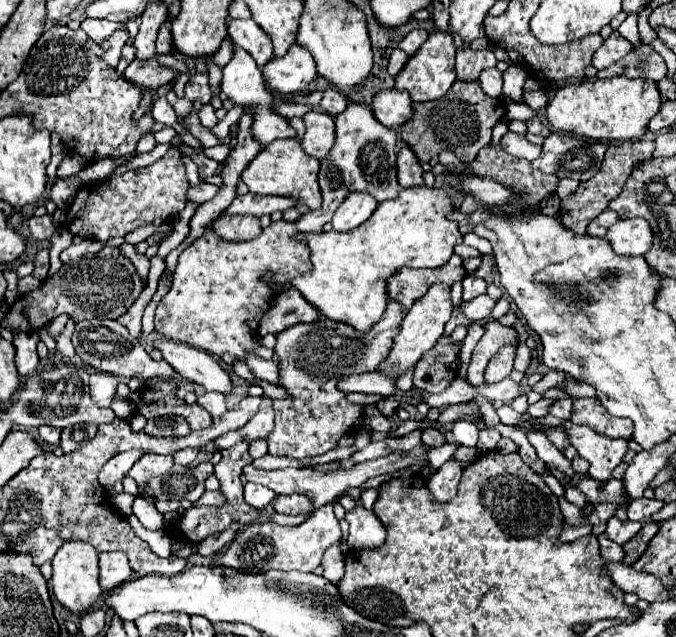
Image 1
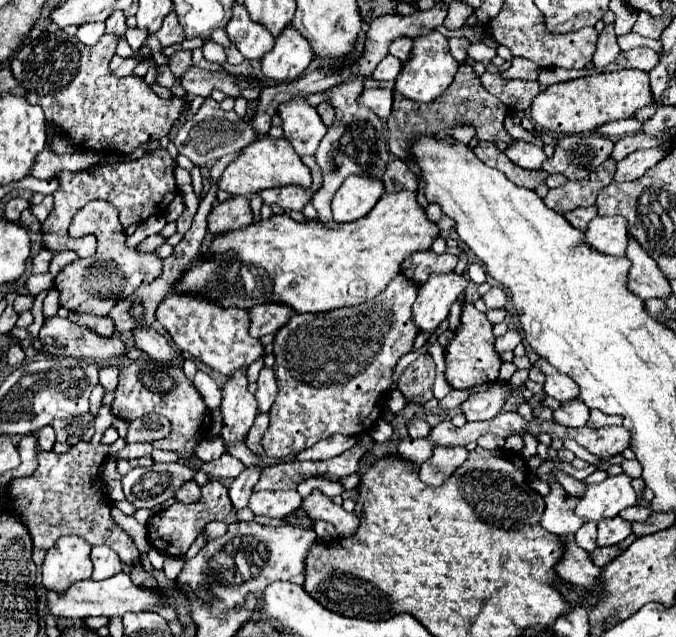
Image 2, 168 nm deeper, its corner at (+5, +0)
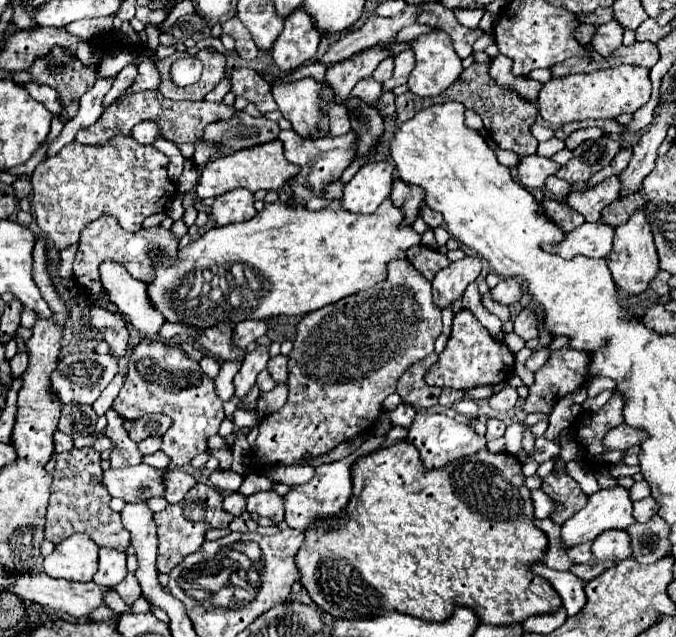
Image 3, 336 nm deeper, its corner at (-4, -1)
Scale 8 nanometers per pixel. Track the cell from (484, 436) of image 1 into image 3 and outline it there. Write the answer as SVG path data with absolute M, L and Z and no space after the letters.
M490 419L490 421L488 421L488 433L486 433L486 439L488 439L488 441L500 439L500 437L504 437L504 431L506 431L504 421L500 421L500 419Z

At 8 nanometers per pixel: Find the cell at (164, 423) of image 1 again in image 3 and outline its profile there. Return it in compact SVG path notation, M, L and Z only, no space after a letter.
M146 415L146 417L140 417L134 421L134 427L130 429L128 435L132 441L140 443L142 439L152 437L152 435L162 437L170 429L170 425L172 425L172 421L166 415Z

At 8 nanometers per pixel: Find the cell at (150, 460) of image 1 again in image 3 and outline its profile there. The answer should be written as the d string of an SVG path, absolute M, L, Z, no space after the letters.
M114 409L106 411L108 417L108 427L106 427L106 435L114 441L114 451L110 455L110 463L112 467L132 467L132 465L140 465L142 463L142 453L138 453L138 445L128 437L126 429L122 427L124 419L114 413Z

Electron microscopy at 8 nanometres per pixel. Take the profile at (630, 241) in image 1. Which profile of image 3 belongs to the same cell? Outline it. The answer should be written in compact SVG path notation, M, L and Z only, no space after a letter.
M604 221L584 223L578 229L570 231L560 245L546 247L546 251L556 253L564 259L572 259L576 255L606 257L612 251L614 233L616 233L616 227L606 225Z

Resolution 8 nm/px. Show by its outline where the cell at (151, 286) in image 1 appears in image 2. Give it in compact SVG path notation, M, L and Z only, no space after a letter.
M71 312L69 320L79 324L79 326L89 328L91 332L95 332L95 334L99 334L103 338L109 338L113 334L113 324L109 324L109 318L105 318L105 316L89 316L89 314Z

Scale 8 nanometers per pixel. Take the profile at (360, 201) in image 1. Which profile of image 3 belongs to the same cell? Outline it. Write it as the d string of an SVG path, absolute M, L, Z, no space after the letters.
M370 161L360 167L344 187L342 209L350 213L374 213L380 203L390 197L394 181L392 161Z

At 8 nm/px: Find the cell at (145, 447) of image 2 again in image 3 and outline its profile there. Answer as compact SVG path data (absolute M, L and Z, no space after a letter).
M148 437L148 439L140 441L138 447L140 447L142 455L152 455L152 453L156 453L160 449L160 437Z

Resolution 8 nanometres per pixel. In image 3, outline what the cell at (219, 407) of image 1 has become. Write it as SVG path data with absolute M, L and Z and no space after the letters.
M202 357L200 367L202 367L202 371L204 371L210 379L216 379L216 375L218 375L218 371L220 371L220 365L218 365L216 359L212 359L212 357Z

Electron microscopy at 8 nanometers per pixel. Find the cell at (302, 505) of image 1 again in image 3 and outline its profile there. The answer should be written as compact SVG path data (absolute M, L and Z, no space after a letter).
M260 491L248 497L246 509L260 517L270 517L276 523L284 521L284 497L274 491Z

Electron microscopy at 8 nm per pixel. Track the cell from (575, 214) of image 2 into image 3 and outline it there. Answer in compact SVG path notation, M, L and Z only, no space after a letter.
M544 201L542 203L542 207L546 209L546 213L548 213L548 217L552 219L552 221L556 221L558 225L562 225L562 229L564 231L572 231L572 229L576 229L578 225L582 225L586 219L582 217L582 213L578 215L578 211L574 211L574 209L570 209L564 201L562 203L558 203L558 201Z

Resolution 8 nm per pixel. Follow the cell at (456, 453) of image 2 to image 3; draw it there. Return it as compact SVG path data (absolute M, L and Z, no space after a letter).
M418 413L414 425L408 429L408 441L418 447L420 459L426 465L426 469L446 467L450 461L456 461L460 457L470 457L486 447L484 437L480 437L468 425L454 421L444 413Z

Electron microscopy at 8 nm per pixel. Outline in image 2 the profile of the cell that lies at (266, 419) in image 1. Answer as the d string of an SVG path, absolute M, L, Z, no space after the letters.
M263 368L257 380L257 392L255 398L259 402L259 412L269 412L271 404L277 398L277 378L273 368Z

